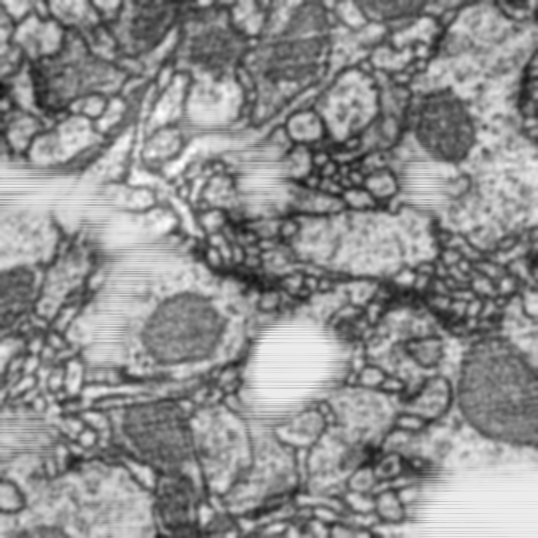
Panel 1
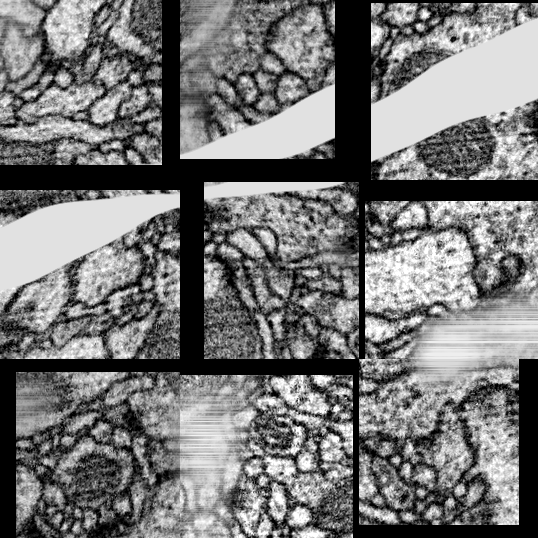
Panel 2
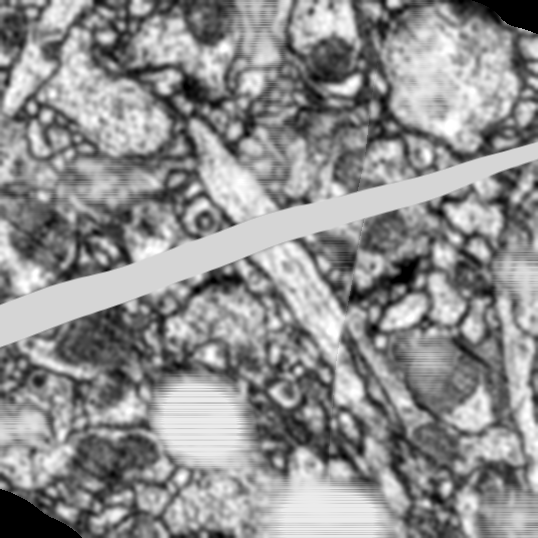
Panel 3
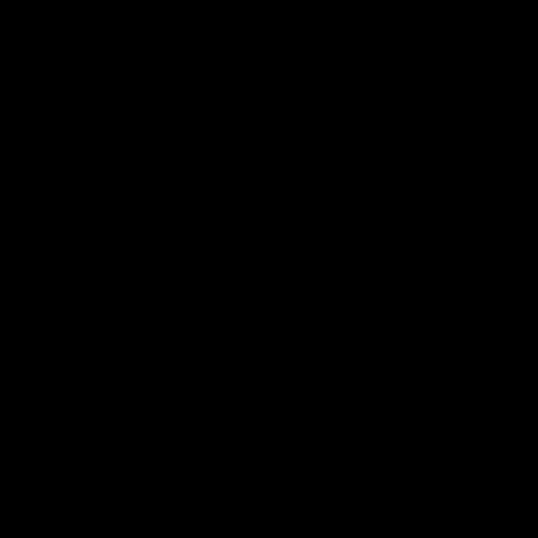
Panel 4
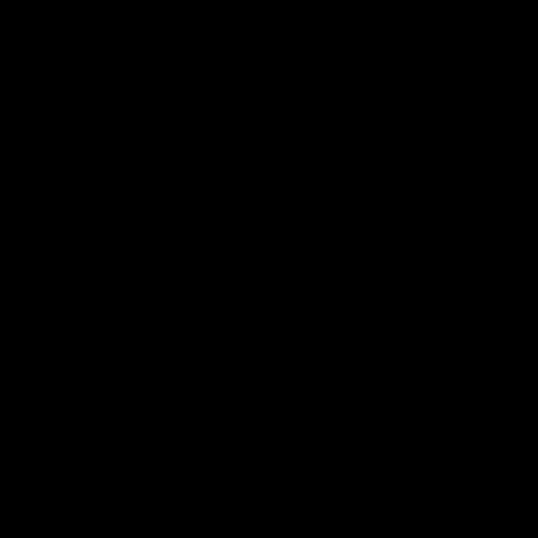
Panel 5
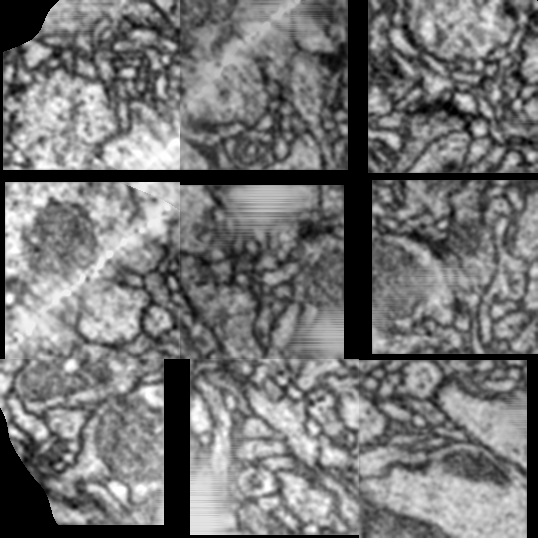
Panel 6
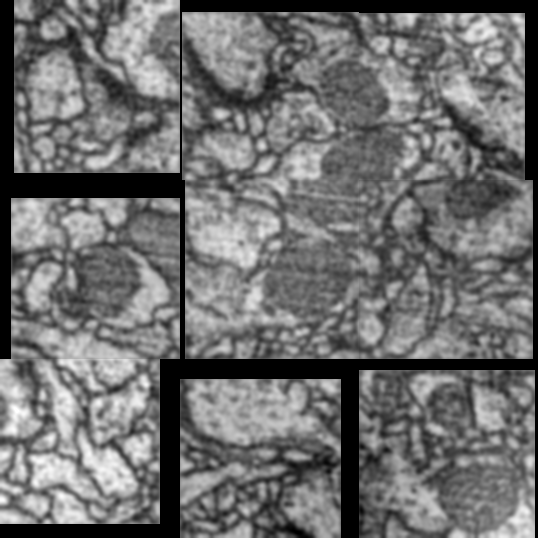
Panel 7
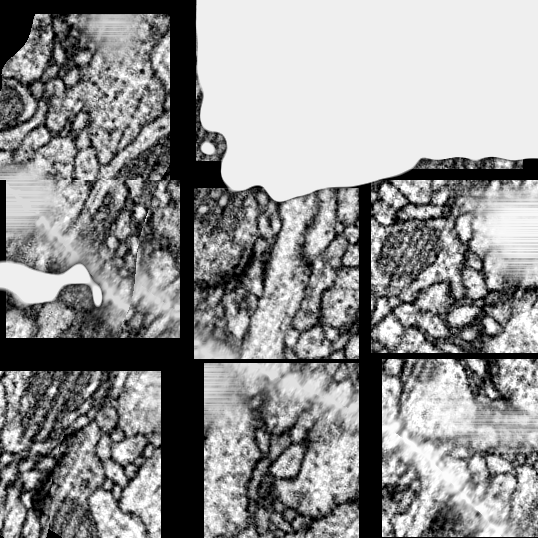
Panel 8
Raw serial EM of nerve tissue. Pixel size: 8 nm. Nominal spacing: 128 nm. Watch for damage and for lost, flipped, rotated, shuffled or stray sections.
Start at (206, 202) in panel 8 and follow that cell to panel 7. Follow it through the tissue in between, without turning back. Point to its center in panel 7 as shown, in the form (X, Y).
(449, 351)

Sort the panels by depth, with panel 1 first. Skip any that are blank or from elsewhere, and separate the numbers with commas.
1, 6, 2, 7, 3, 8

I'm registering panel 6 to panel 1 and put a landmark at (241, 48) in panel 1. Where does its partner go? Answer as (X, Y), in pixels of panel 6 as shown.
(116, 411)

